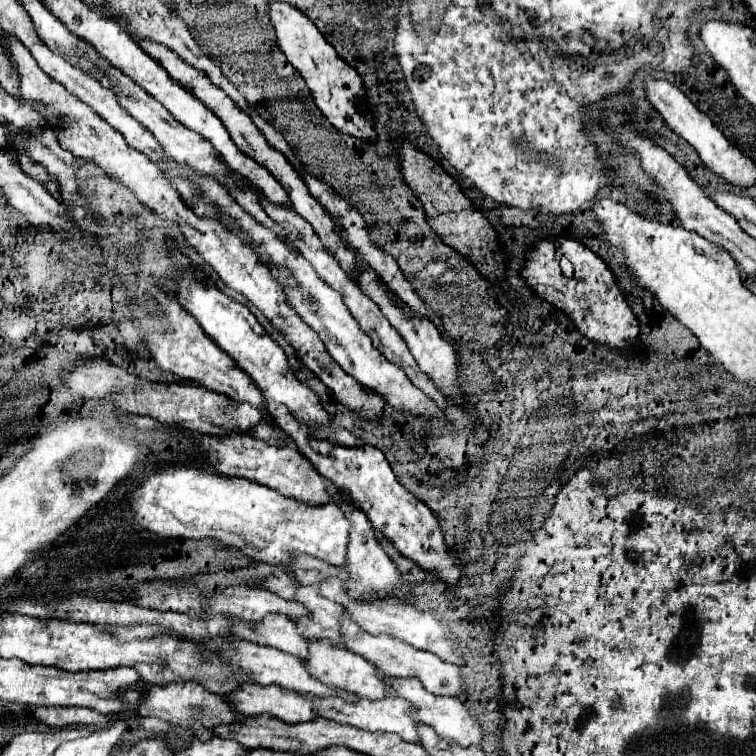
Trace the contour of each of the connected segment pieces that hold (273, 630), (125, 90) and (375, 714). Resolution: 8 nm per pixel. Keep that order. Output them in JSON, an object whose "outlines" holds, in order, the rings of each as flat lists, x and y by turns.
{"outlines":[[[268,614,264,620,252,624,234,618,232,632,244,640,272,646,276,650,298,656,300,660,308,660,308,642,300,636,298,626,280,614]],[[106,68,104,76,106,76,106,80,110,82,110,90,118,96,120,106,124,108,124,112,128,112,128,114,130,114,134,120,138,120,140,124,144,124,144,128,148,128,148,132,152,132,152,136,162,144,162,148,164,148,164,152,166,152,168,156,172,156,176,162,186,162,186,164,190,164,192,168,196,168,196,170,200,170,200,172,204,172,204,174,210,174,214,180,218,180,220,184,224,184,224,188,228,188,228,192,232,194,232,198,234,198,248,214,252,214,260,224,264,224,264,226,270,228,278,238,284,240,284,232,280,232,280,228,276,228,276,224,272,224,272,220,266,216,264,208,260,208,256,192,248,192,248,190,244,192,244,190,240,190,240,188,236,186,236,182,226,176,226,170,228,170,228,168,218,160,218,152,212,148,212,144,208,144,208,140,204,140,200,134,196,134,196,132,184,128,180,122,176,122,176,120,172,118,172,114,170,114,164,106,160,106,152,96,148,96,138,84,134,84,134,82,132,82,128,76,124,76,120,70]],[[390,696,384,700,366,700,362,698,356,704,348,704,342,698,312,698,316,704,316,712,320,712,320,716,340,722,340,724,350,724,350,726,368,726,366,730,370,732,392,732,398,734,402,740,408,742,418,742,420,734,418,734,418,720,414,718,414,708,412,704,408,704,408,700,400,698,400,696]]]}

